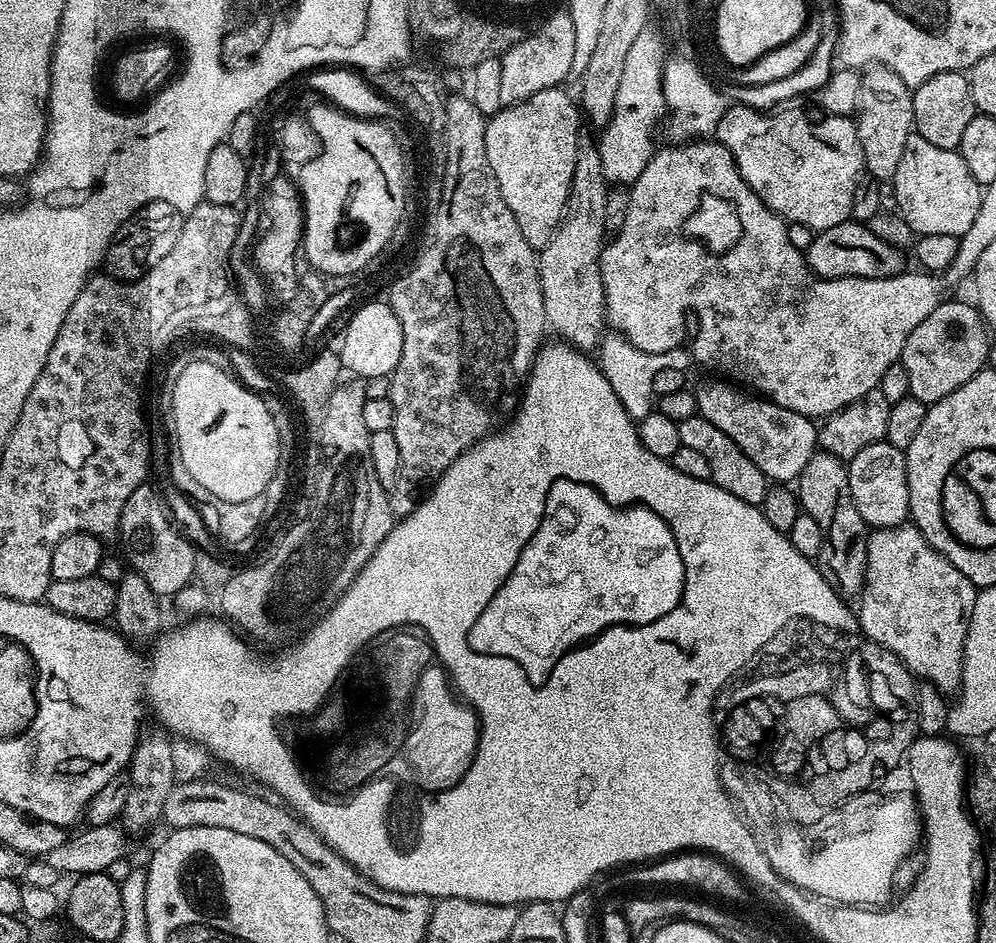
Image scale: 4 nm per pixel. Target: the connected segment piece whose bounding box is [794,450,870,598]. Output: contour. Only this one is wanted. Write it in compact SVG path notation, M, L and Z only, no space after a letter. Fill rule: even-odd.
M818 450L810 458L810 462L806 462L794 491L800 501L803 515L814 518L814 522L818 522L824 535L825 543L822 550L814 558L822 578L830 582L832 589L841 598L859 597L864 590L866 578L870 529L864 523L862 514L858 514L858 506L854 506L854 498L850 494L847 463L839 460L834 454Z

